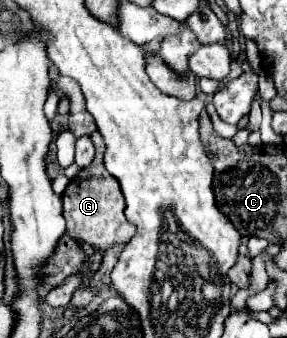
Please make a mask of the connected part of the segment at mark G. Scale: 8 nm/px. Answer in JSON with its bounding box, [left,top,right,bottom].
[63,132,135,252]

